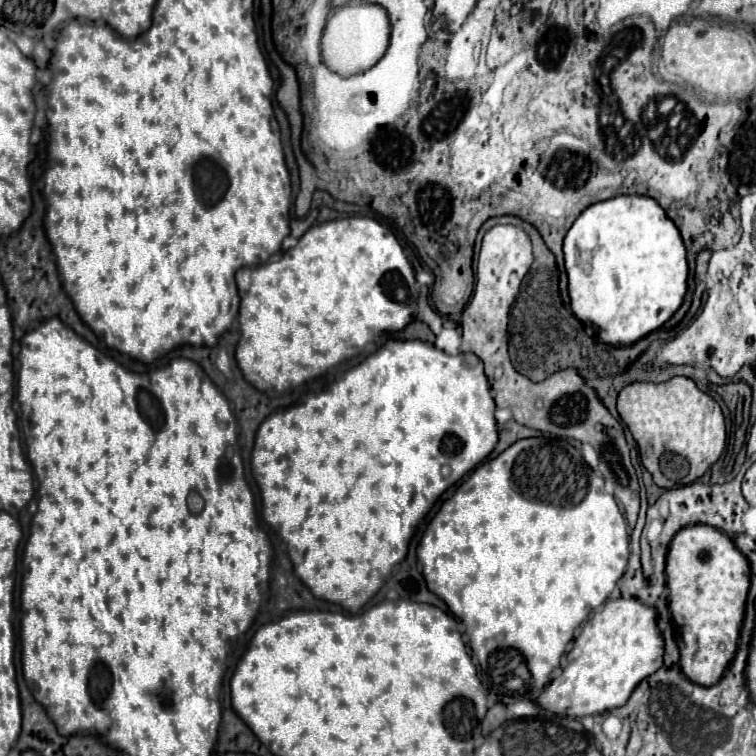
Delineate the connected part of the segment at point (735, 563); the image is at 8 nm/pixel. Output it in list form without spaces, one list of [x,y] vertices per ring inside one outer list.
[[[709,525],[683,527],[667,555],[669,609],[679,629],[681,669],[697,685],[715,685],[737,653],[737,639],[751,585],[751,567],[735,543]]]

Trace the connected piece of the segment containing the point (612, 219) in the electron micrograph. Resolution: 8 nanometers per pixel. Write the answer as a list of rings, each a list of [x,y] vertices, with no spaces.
[[[619,195],[607,201],[599,201],[591,207],[587,207],[577,221],[573,223],[573,227],[567,231],[565,241],[563,241],[563,251],[565,251],[565,269],[567,269],[567,277],[569,277],[569,297],[571,297],[571,309],[577,315],[577,319],[581,319],[583,323],[593,323],[599,329],[599,337],[601,341],[609,343],[609,345],[631,345],[639,339],[643,339],[645,335],[657,331],[663,323],[667,323],[673,313],[683,305],[685,293],[687,293],[687,277],[689,277],[689,265],[687,265],[687,249],[683,245],[681,233],[675,227],[675,223],[667,217],[667,213],[663,211],[663,207],[647,197],[647,195]]]

